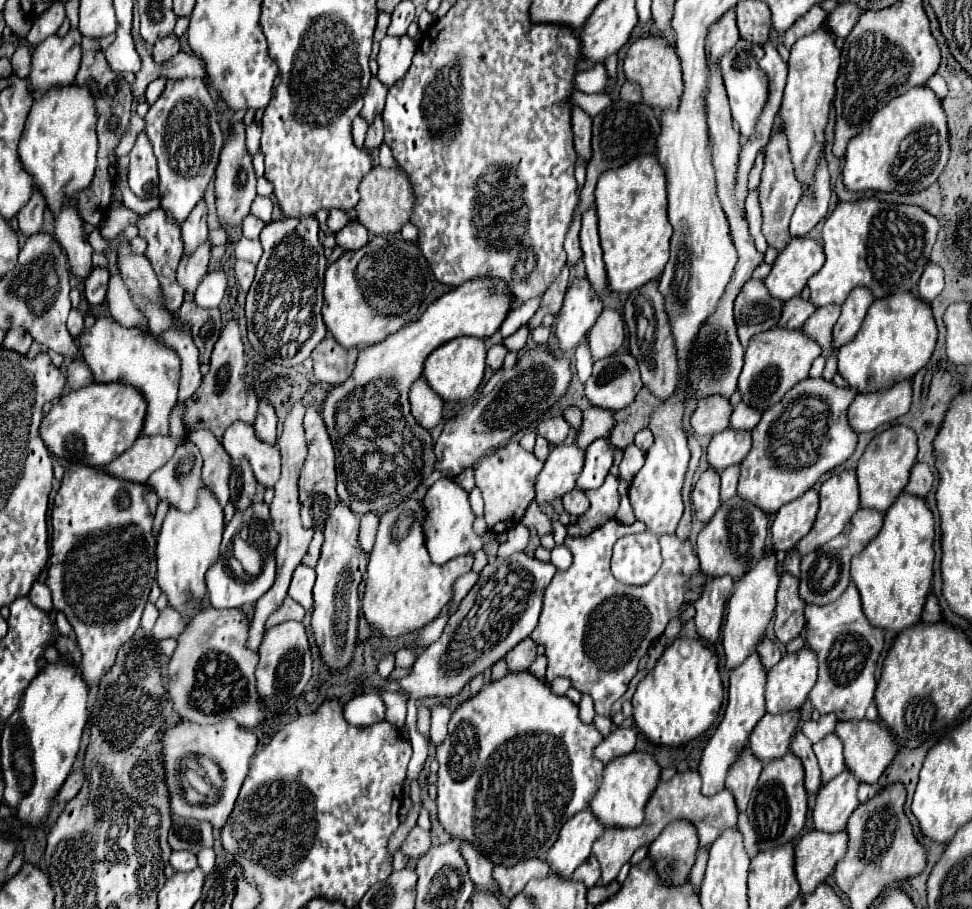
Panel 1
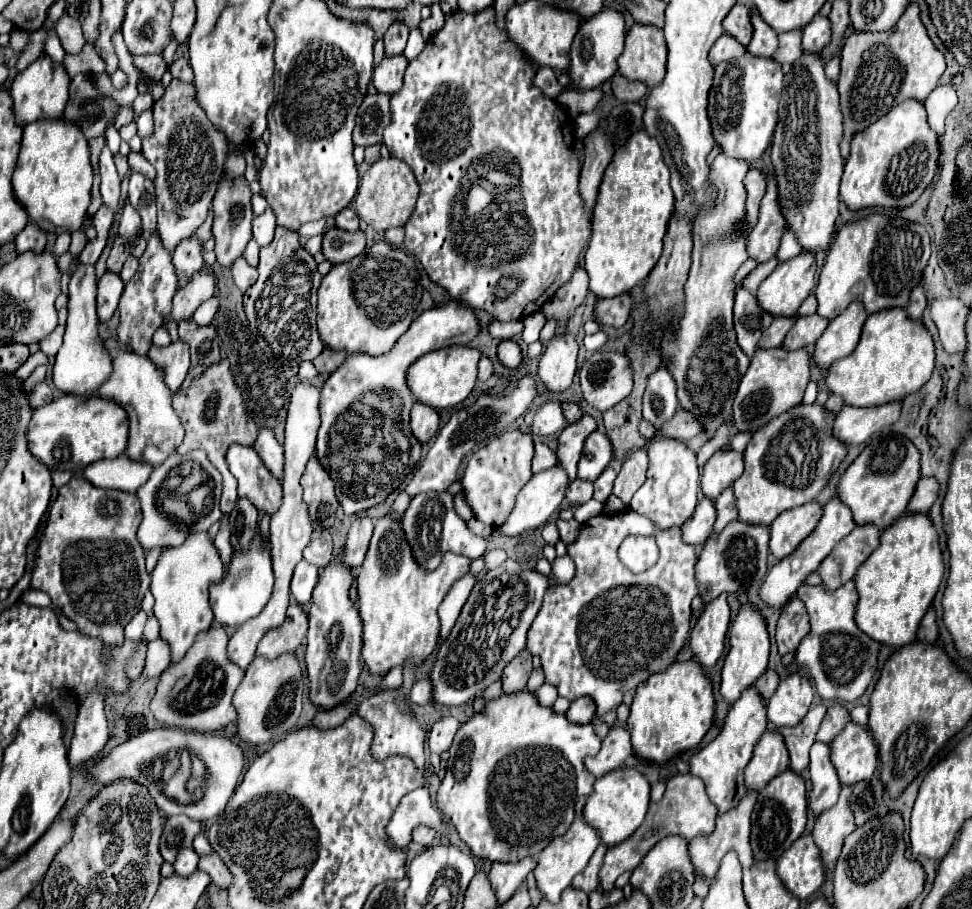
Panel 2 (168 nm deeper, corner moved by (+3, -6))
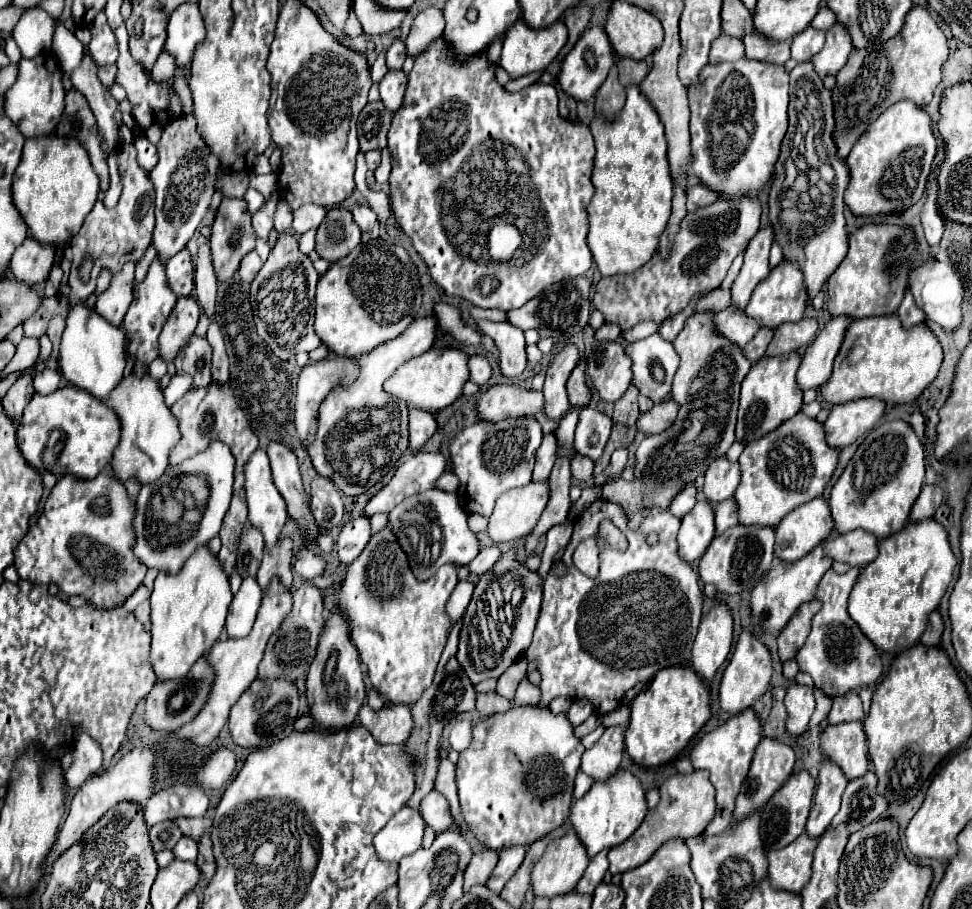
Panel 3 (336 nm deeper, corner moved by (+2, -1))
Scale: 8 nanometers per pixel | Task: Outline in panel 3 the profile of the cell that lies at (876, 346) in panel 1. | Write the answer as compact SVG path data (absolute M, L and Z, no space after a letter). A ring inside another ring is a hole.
M895 313L885 317L853 319L845 333L845 341L839 349L839 355L835 359L833 375L829 377L827 383L823 383L823 387L819 387L819 393L831 405L863 397L877 397L885 403L909 403L917 399L921 391L937 377L941 361L943 361L941 343L925 323L905 329ZM863 339L867 339L867 345L863 343L865 353L859 361L851 363L849 361L851 347Z

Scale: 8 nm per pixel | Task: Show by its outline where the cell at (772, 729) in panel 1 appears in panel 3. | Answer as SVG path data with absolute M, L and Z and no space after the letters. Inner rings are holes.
M763 737L761 743L757 745L757 749L755 749L755 755L753 755L753 761L751 761L751 769L749 769L747 779L743 781L741 793L737 797L735 811L733 811L733 821L743 819L745 815L753 813L755 809L761 809L771 799L771 795L787 781L787 777L793 771L793 763L795 763L795 753L793 753L793 749L787 743Z

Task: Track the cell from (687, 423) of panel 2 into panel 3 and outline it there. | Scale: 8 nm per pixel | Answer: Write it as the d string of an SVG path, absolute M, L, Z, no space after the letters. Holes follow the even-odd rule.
M673 399L657 403L657 405L653 405L653 409L649 413L639 417L637 427L639 427L639 431L643 431L647 435L655 435L655 433L671 427L671 423L675 423L677 413L679 413L679 405Z

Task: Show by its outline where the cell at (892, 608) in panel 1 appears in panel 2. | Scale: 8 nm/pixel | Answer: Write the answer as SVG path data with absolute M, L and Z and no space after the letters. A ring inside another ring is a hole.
M902 516L880 536L878 550L858 568L854 578L858 602L854 620L858 628L880 644L902 648L916 640L916 630L930 608L944 578L944 560L938 532L928 516Z

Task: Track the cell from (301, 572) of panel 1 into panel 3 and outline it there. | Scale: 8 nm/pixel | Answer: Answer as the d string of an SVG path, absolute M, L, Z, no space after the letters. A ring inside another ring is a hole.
M301 549L293 559L293 571L303 581L313 581L315 577L325 573L325 561L321 555L317 555L313 549Z

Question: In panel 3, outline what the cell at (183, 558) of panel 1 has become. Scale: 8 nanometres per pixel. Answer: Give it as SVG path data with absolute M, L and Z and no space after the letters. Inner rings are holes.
M199 547L179 573L167 575L167 571L161 571L157 575L151 593L151 665L161 681L181 679L203 653L209 653L223 631L231 599L229 579L223 575L223 567L219 567L219 559L215 559L209 547Z

